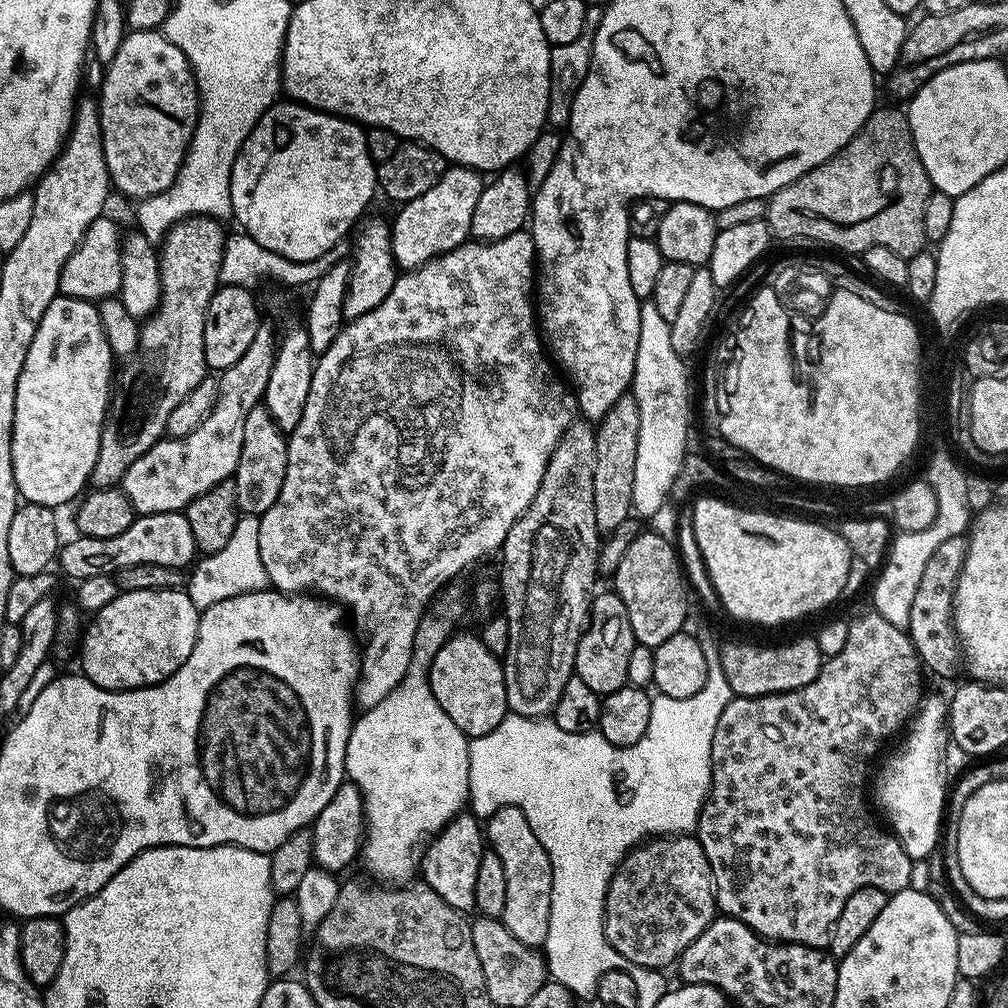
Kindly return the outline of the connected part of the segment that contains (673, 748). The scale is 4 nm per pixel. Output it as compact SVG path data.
M705 639L703 645L706 662L709 666L708 680L702 686L702 690L698 690L698 694L694 694L690 698L670 698L659 694L653 695L650 726L646 726L646 734L642 734L642 738L638 738L638 742L634 746L626 746L625 748L614 746L610 742L606 742L606 738L599 730L587 732L586 734L570 734L566 730L562 730L562 726L558 726L555 720L551 718L518 716L515 714L505 716L497 728L490 730L490 734L473 736L469 739L470 786L468 787L468 804L470 805L471 815L477 818L487 818L493 816L502 806L518 806L518 810L522 810L522 814L526 814L526 822L530 822L530 830L534 830L534 838L538 838L538 842L542 842L542 846L550 858L550 866L552 867L550 930L546 934L542 945L542 955L544 963L548 966L549 977L555 983L566 986L566 990L571 992L573 997L580 998L580 996L586 995L587 992L589 995L590 990L596 989L602 974L606 974L608 968L625 967L626 962L622 958L622 954L618 954L618 950L614 950L614 946L610 946L610 942L604 933L604 899L616 868L622 863L624 857L641 842L647 841L649 838L663 838L670 835L682 836L691 833L700 820L700 809L704 807L704 799L708 797L708 787L712 785L714 730L718 726L718 718L722 714L722 710L726 710L726 706L734 698L730 690L730 682L726 682L726 674L722 674L722 666L719 664L720 648L718 644Z

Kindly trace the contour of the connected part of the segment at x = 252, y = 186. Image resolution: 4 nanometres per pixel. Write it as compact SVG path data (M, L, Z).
M277 102L265 110L262 118L258 118L254 130L250 130L246 142L240 148L240 153L236 155L236 161L230 174L232 216L241 224L239 227L260 246L264 246L266 250L273 251L274 254L296 263L310 262L312 259L325 254L326 250L334 246L339 240L345 239L361 221L365 215L363 212L367 210L368 203L372 200L372 195L377 195L378 192L376 169L377 165L373 164L370 158L370 150L366 150L366 131L357 121L342 116L334 116L331 112L319 112L317 108L307 108L305 104Z

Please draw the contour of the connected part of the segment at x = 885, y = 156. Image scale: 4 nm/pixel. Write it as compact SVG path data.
M880 106L866 118L845 148L767 197L768 230L780 242L811 240L814 244L824 244L849 254L862 254L870 250L870 246L886 246L894 250L894 254L907 258L925 251L923 211L933 191L918 158L907 115L901 109L899 112L896 108Z

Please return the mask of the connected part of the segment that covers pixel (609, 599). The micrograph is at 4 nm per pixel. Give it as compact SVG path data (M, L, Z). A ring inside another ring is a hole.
M608 590L601 596L593 595L590 600L588 626L580 636L576 651L575 675L590 686L600 697L610 695L614 690L628 684L626 669L630 666L630 650L634 650L636 639L630 626L630 618L626 614L626 606L615 591Z

